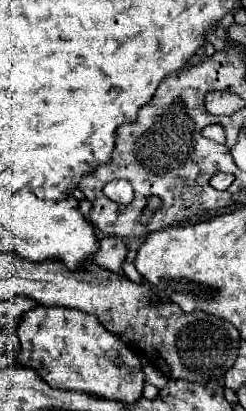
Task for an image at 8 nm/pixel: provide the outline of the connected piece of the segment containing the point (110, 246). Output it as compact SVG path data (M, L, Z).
M108 236L108 238L102 238L102 240L100 240L98 252L94 252L94 256L92 256L90 260L92 260L94 264L98 264L98 266L108 268L110 272L122 274L120 264L124 262L126 252L128 252L128 248L126 248L126 244L124 244L122 240L114 238L114 236Z

